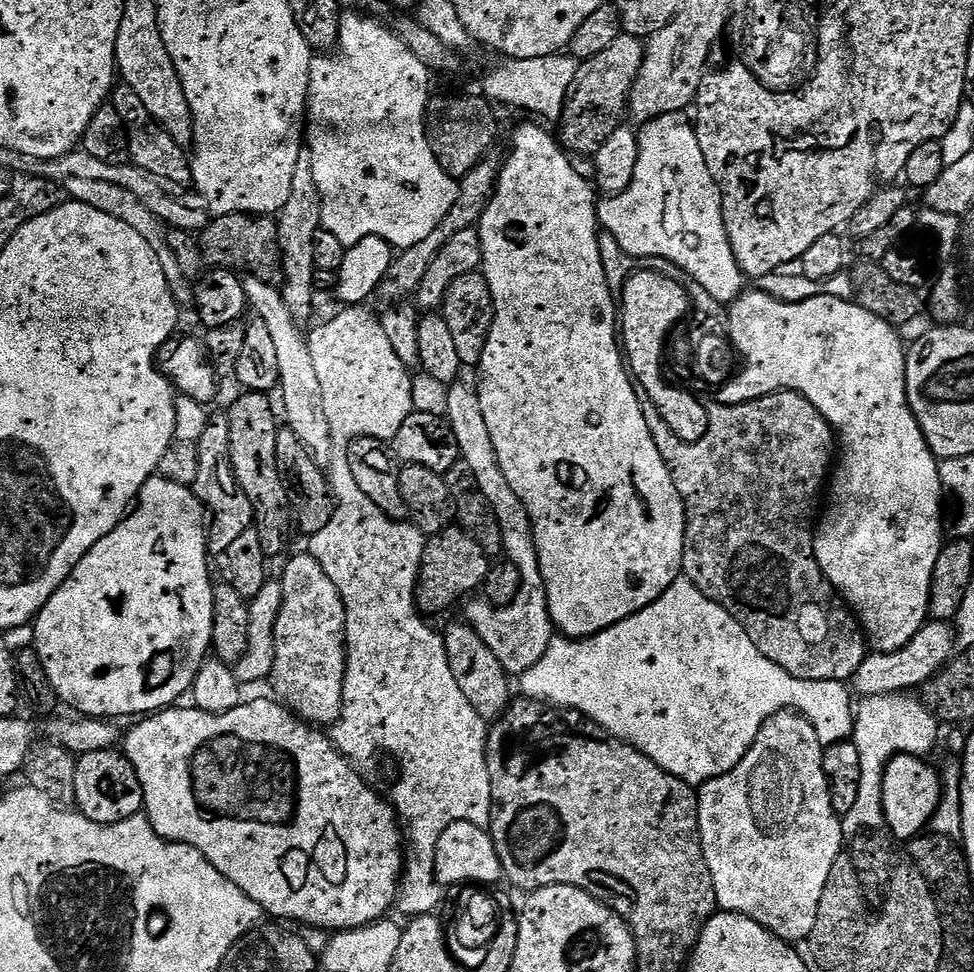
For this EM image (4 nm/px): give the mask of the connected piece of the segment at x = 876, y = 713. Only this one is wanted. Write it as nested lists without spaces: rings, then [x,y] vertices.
[[[912,694],[869,696],[855,705],[856,725],[851,741],[858,746],[858,755],[862,758],[862,783],[858,785],[858,798],[850,814],[842,817],[845,837],[885,827],[882,782],[886,766],[895,756],[927,757],[940,736],[942,724],[936,713],[923,699],[915,700],[914,697]]]

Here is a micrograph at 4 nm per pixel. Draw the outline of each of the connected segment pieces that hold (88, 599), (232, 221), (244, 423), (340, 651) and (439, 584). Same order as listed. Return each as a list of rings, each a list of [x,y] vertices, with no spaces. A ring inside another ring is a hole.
[[[154,475],[147,480],[142,486],[140,495],[135,501],[134,507],[129,511],[128,515],[125,516],[124,520],[116,527],[114,531],[110,534],[106,534],[106,538],[102,538],[98,541],[94,547],[78,562],[78,566],[72,568],[72,573],[66,578],[66,582],[62,582],[60,587],[51,598],[46,602],[46,606],[41,610],[41,612],[36,616],[34,621],[34,629],[36,628],[36,641],[34,641],[34,647],[38,655],[42,658],[42,666],[46,666],[46,674],[50,678],[50,682],[54,686],[57,697],[61,701],[64,700],[68,704],[73,704],[77,708],[77,713],[83,714],[88,718],[120,718],[116,716],[136,716],[132,718],[140,718],[145,714],[155,714],[165,708],[171,708],[177,703],[176,700],[179,696],[187,697],[192,691],[192,684],[196,680],[196,675],[198,670],[204,665],[205,660],[209,659],[210,649],[212,648],[212,627],[214,626],[214,583],[212,583],[212,576],[208,573],[208,564],[210,568],[210,553],[208,550],[208,533],[206,531],[206,509],[203,504],[201,504],[198,497],[196,497],[195,492],[191,488],[182,486],[178,482],[170,482],[166,478]]]
[[[235,212],[208,221],[199,233],[200,250],[209,265],[255,274],[262,280],[275,281],[282,272],[278,223],[272,216],[255,216],[249,212]]]
[[[245,391],[244,396],[240,396],[232,404],[232,409],[226,412],[230,422],[230,462],[234,470],[234,478],[238,486],[250,498],[254,526],[258,530],[258,538],[262,538],[262,550],[265,557],[280,556],[284,552],[284,547],[288,544],[288,535],[294,532],[294,521],[292,518],[292,507],[290,498],[286,494],[286,486],[282,482],[282,474],[278,474],[278,453],[274,451],[278,447],[278,434],[281,425],[276,424],[278,420],[278,408],[272,405],[272,396],[262,392]]]
[[[296,556],[284,568],[284,576],[279,577],[284,587],[282,610],[276,623],[274,638],[274,670],[270,677],[270,685],[276,693],[275,699],[291,710],[301,720],[313,726],[331,726],[336,723],[344,705],[344,679],[348,669],[348,649],[344,647],[344,631],[346,630],[346,610],[338,592],[338,586],[330,580],[330,574],[322,570],[322,566],[311,556]]]
[[[449,526],[427,537],[422,562],[420,581],[416,584],[416,606],[425,617],[433,618],[439,612],[452,608],[456,603],[471,597],[472,592],[483,585],[490,567],[489,553],[478,543],[471,532],[460,526]]]

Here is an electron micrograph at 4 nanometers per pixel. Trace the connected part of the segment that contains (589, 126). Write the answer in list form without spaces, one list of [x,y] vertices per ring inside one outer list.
[[[622,34],[602,54],[583,61],[568,91],[568,100],[558,121],[558,139],[569,153],[591,157],[625,123],[630,90],[644,61],[645,41]]]

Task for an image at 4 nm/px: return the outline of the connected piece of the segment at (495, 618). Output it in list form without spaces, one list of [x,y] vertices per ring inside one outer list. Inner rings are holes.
[[[510,491],[504,498],[505,547],[507,559],[519,568],[520,586],[514,602],[508,605],[493,605],[483,598],[472,598],[465,603],[463,616],[471,625],[510,676],[519,676],[541,660],[546,648],[556,634],[555,624],[549,613],[549,599],[546,596],[545,579],[542,578],[541,564],[538,562],[536,541],[533,538],[531,520],[522,502]]]

